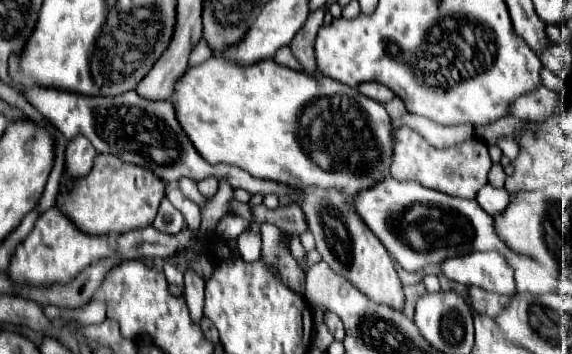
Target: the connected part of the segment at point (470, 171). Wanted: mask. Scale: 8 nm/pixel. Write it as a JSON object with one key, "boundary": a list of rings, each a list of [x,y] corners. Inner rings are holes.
{"boundary":[[[404,127],[404,129],[398,129],[398,133],[396,133],[390,175],[396,181],[406,181],[406,179],[418,181],[424,187],[432,187],[432,189],[448,193],[452,197],[474,199],[476,193],[480,191],[480,187],[484,187],[484,183],[488,183],[490,167],[492,167],[492,161],[488,155],[488,147],[480,139],[468,139],[450,149],[436,149],[436,147],[428,145],[428,141],[422,135]]]}

